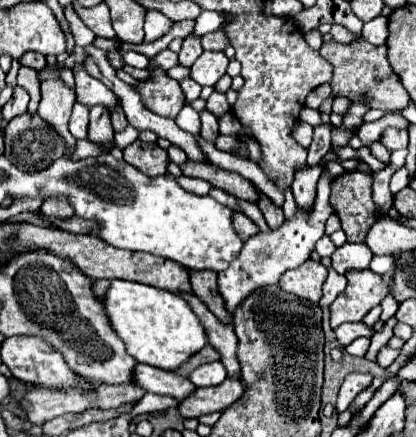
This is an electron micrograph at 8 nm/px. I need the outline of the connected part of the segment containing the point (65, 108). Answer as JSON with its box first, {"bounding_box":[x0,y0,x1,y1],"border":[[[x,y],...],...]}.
{"bounding_box":[39,80,77,158],"border":[[[47,80],[41,84],[39,116],[63,138],[67,158],[71,158],[77,146],[77,138],[69,132],[73,102],[75,102],[75,94],[69,86],[63,84],[63,80]]]}

